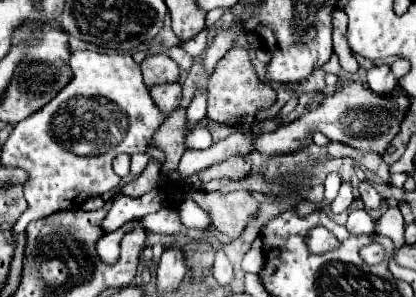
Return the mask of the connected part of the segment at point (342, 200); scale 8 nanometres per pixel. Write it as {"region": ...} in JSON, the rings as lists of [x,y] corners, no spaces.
{"region":[[[344,184],[338,192],[338,198],[330,204],[330,214],[340,214],[352,204],[352,186]]]}

